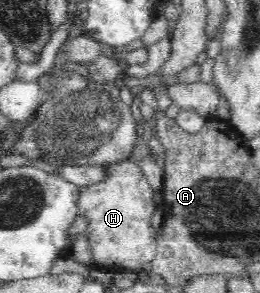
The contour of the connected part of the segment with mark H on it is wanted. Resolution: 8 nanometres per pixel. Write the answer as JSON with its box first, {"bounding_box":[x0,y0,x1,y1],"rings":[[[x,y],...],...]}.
{"bounding_box":[78,161,158,272],"rings":[[[119,161],[103,164],[107,177],[99,183],[79,186],[78,215],[89,220],[86,229],[89,237],[93,266],[109,271],[141,272],[156,255],[158,233],[151,226],[156,211],[153,188],[135,161]]]}

